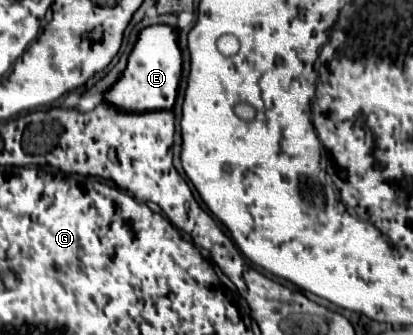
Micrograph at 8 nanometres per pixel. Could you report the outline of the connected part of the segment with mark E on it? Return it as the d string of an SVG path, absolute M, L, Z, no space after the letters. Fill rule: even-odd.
M169 24L147 26L139 32L137 42L129 54L127 68L123 76L109 88L105 100L127 112L169 110L173 108L177 98L181 70L183 70L183 58L177 44L177 28Z

